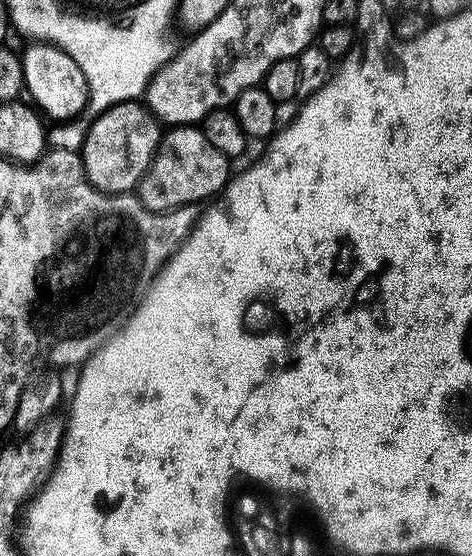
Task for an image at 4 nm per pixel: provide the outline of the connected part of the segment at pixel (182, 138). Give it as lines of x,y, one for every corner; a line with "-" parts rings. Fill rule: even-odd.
174,126
158,141
158,151
150,169
138,183
136,195
139,202
153,212
169,212
176,208
201,205
201,200
214,196
225,189
231,179
231,161
208,138
204,138
201,127

